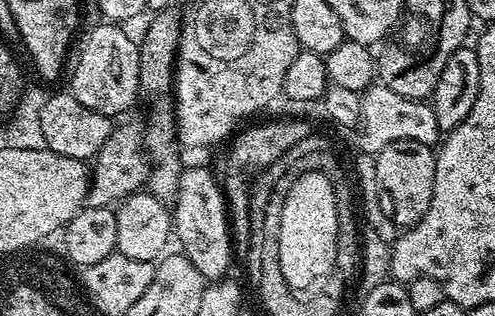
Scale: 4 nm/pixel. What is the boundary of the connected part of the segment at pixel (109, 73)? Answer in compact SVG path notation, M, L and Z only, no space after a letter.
M99 23L100 25L96 25L93 27L92 30L89 31L88 34L85 35L84 38L79 41L78 44L75 46L74 55L76 51L76 62L71 62L70 71L72 67L72 86L70 86L70 92L74 99L78 99L78 103L82 103L82 107L90 107L90 111L98 111L102 115L106 115L107 117L111 117L113 119L119 118L119 113L124 113L127 111L128 108L131 107L132 104L135 103L136 97L139 98L141 96L140 91L140 47L139 44L134 40L132 41L132 37L130 34L127 33L127 28L121 27L119 24L116 23Z

